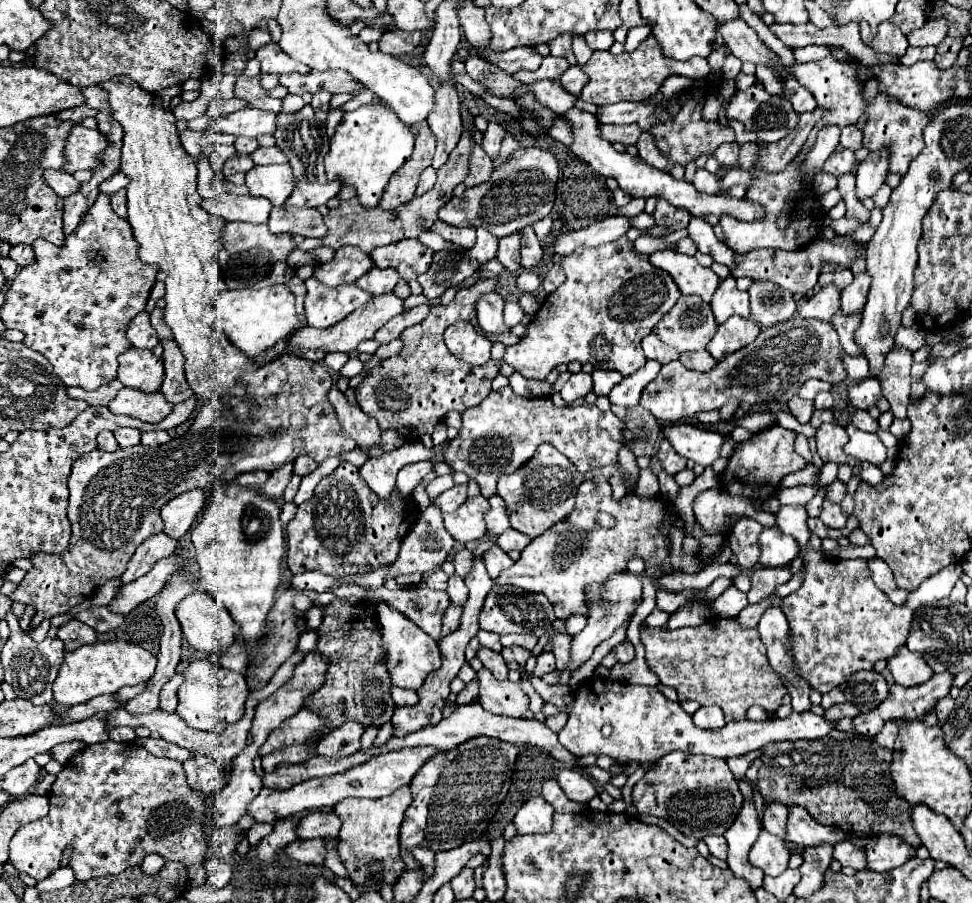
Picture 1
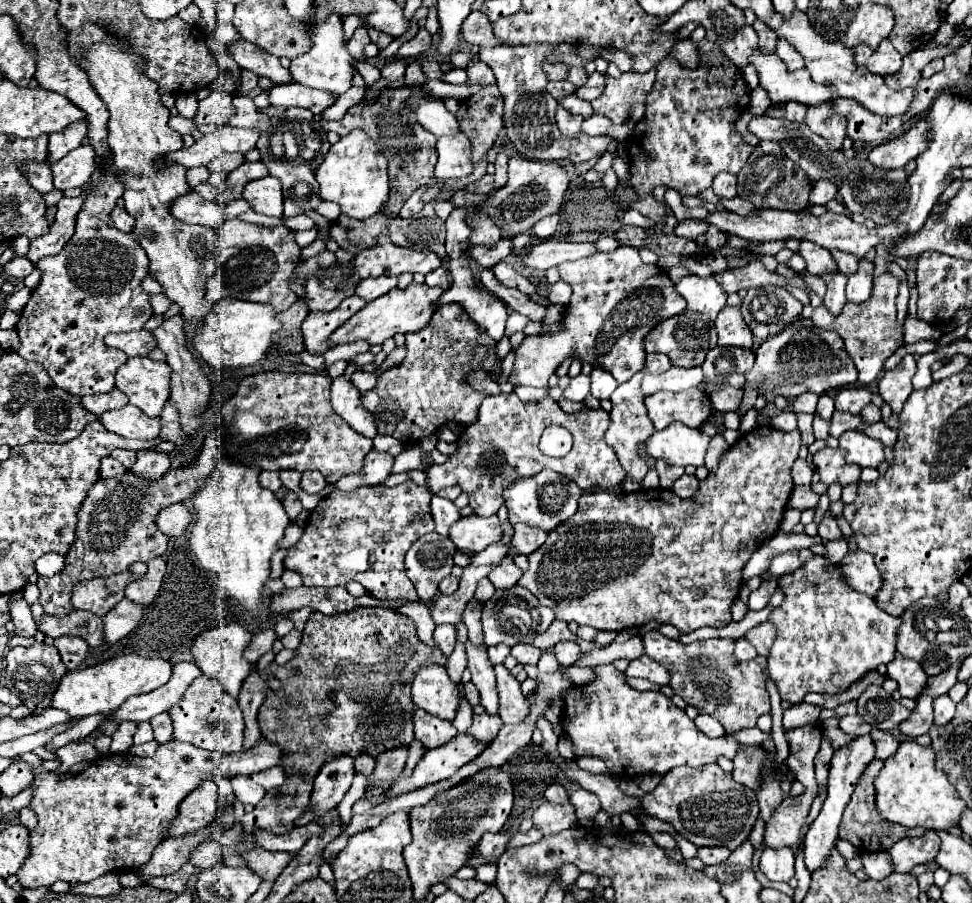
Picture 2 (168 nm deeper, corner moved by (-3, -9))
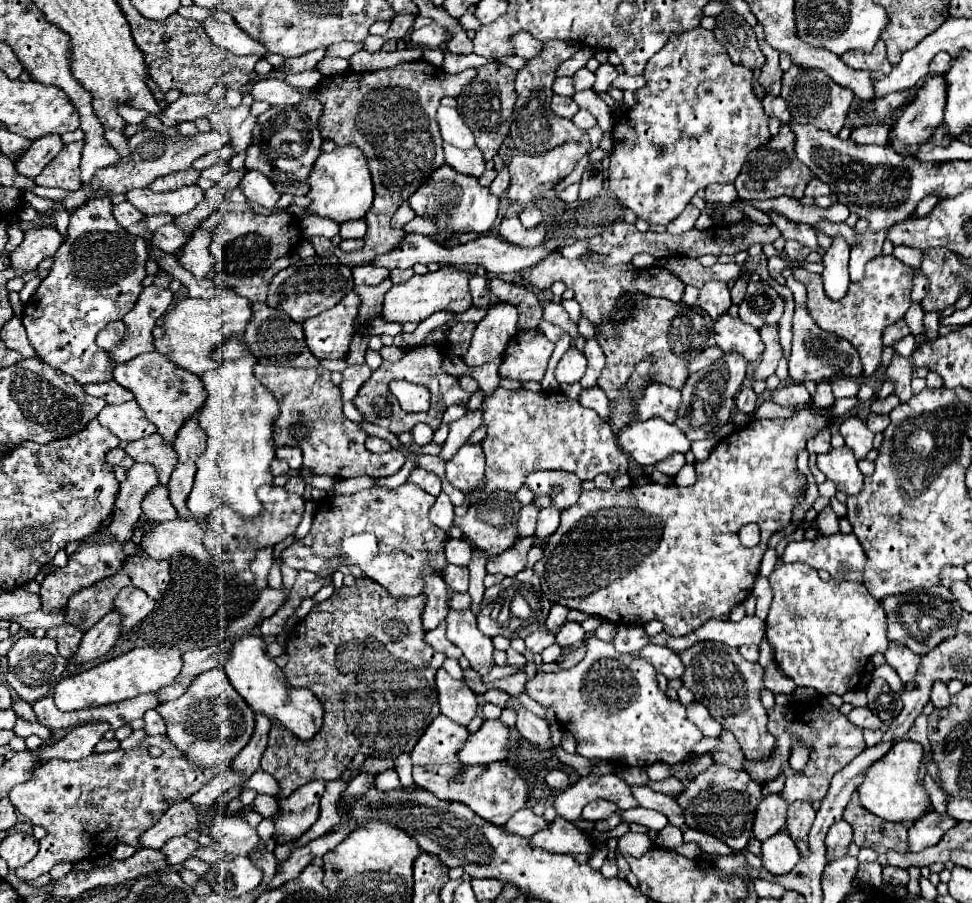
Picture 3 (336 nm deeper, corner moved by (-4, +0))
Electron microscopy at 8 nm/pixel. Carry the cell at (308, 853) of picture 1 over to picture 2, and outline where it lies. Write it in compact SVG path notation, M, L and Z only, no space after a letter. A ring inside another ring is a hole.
M252 849L242 855L252 871L256 871L262 879L274 881L282 869L296 857L294 853L276 853L276 851L266 851L266 849Z

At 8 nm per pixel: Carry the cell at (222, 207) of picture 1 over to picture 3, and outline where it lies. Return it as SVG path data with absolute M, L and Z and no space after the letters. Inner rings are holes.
M197 184L161 194L151 192L149 188L135 188L125 192L125 198L143 214L181 216L191 212L203 200L203 190Z

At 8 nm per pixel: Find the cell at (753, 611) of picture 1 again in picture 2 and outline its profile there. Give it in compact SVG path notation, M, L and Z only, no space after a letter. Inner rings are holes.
M740 637L740 639L736 641L734 655L736 655L740 661L750 661L750 659L756 657L756 649L750 645L750 641L746 641L746 637Z

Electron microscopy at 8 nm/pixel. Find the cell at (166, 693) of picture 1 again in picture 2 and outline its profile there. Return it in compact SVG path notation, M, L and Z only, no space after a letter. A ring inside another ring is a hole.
M162 713L162 715L158 715L158 717L152 717L152 719L150 719L150 725L152 725L152 729L154 729L154 739L156 739L158 743L164 743L164 741L170 741L170 739L172 739L174 727L172 727L172 719L170 719L168 713Z

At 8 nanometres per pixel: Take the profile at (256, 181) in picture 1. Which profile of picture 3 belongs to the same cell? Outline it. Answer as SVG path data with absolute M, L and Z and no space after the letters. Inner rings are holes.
M247 170L239 182L239 188L247 196L247 200L253 200L263 208L273 208L281 198L281 194L273 188L269 178L259 170Z

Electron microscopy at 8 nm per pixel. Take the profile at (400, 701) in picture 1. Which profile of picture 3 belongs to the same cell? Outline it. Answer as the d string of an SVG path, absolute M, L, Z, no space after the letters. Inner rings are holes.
M437 716L411 752L413 780L419 788L433 792L439 800L463 802L481 818L503 826L515 812L525 808L525 802L529 798L529 784L507 760L497 762L497 768L461 764L457 752L467 742L467 736L469 730L465 726L455 724L445 716Z

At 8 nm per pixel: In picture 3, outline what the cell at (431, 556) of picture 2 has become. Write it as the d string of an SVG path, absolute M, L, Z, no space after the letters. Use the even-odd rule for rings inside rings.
M427 574L425 582L427 582L427 586L425 586L427 604L421 614L421 624L423 624L425 632L429 632L429 630L437 628L441 620L445 620L449 608L447 608L447 586L445 586L443 578L437 574Z

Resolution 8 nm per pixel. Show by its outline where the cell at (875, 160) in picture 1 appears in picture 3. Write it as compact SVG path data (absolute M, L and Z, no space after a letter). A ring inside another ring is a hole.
M927 76L923 86L889 134L889 146L903 150L913 144L923 144L931 138L933 130L943 122L943 108L947 96L943 96L943 76Z

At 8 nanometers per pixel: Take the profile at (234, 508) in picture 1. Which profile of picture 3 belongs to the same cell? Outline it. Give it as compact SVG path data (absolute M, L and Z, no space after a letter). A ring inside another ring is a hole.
M237 336L223 340L213 358L219 366L201 376L207 400L197 416L207 444L195 462L197 474L187 498L191 514L201 514L203 524L221 500L229 500L229 504L245 518L255 518L261 512L261 502L255 492L261 484L273 482L271 460L275 458L275 444L271 444L271 432L273 420L279 414L275 396L263 388L253 374L257 364L255 356L251 356L251 350Z

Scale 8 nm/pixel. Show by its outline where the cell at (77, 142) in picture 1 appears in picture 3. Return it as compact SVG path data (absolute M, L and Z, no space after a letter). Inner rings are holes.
M83 142L65 144L61 152L45 166L45 170L35 178L37 186L47 188L63 188L63 190L79 190L79 160L81 160Z

